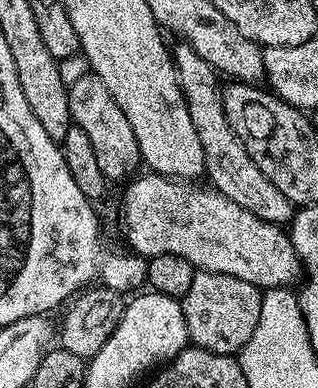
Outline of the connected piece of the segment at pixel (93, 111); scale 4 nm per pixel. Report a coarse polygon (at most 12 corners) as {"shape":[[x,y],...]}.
{"shape":[[68,84],[73,126],[87,133],[103,177],[142,166],[139,141],[107,85]]}

